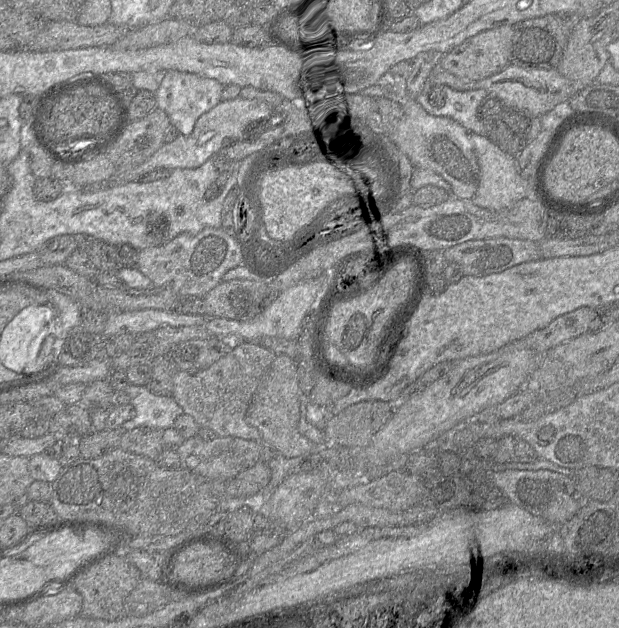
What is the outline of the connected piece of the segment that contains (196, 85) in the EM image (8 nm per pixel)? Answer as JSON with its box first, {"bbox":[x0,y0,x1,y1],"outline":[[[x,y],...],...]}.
{"bbox":[154,69,224,135],"outline":[[[171,69],[165,72],[159,88],[154,93],[156,107],[168,115],[172,126],[179,133],[188,135],[193,131],[200,116],[215,107],[222,100],[223,89],[224,85],[216,79]]]}

